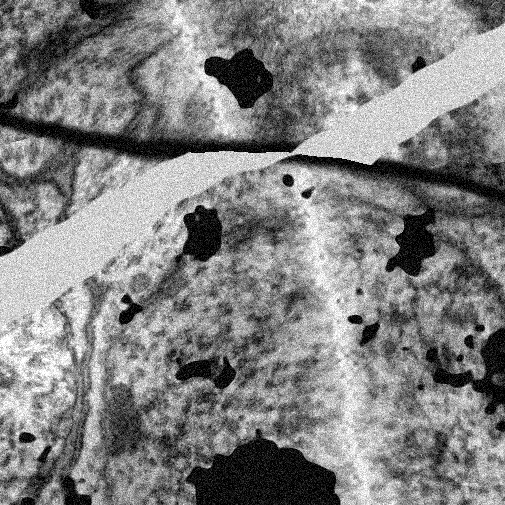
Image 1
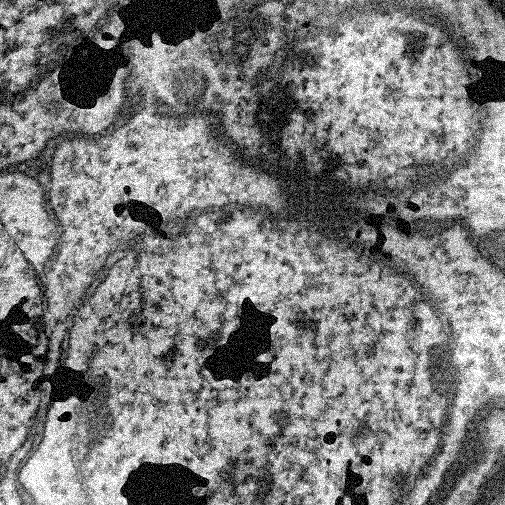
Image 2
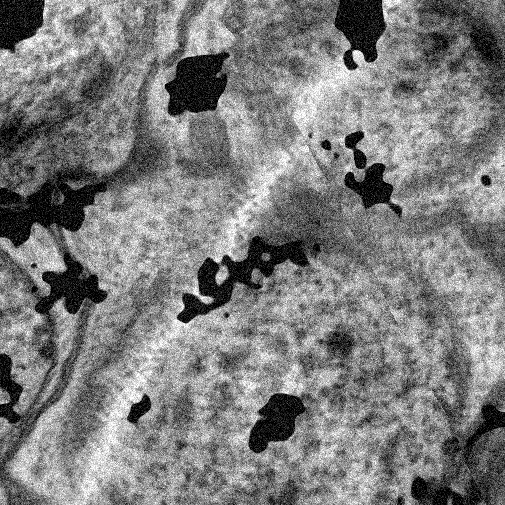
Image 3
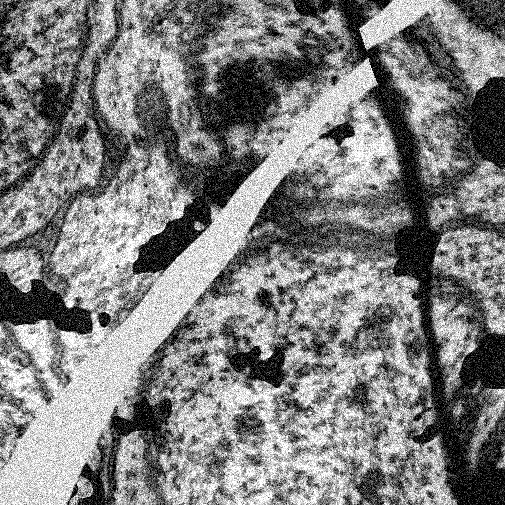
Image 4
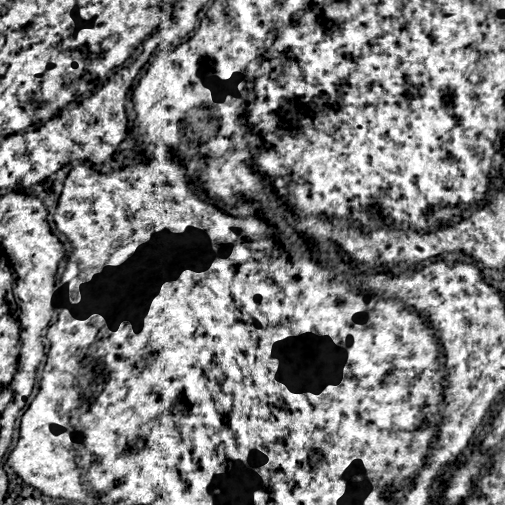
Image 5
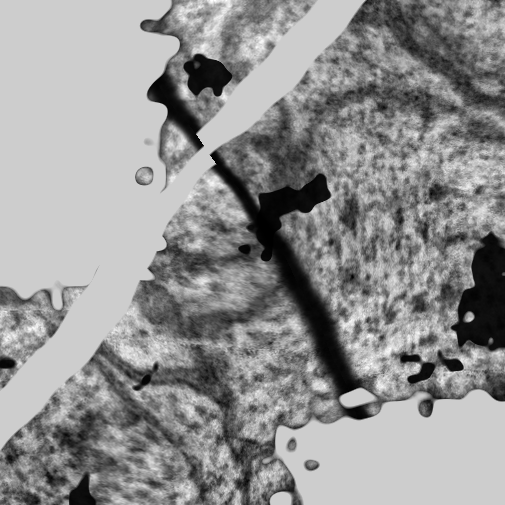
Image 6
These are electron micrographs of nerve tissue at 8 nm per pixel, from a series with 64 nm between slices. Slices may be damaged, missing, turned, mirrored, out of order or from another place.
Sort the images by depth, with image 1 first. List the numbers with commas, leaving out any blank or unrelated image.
1, 2, 3, 4, 5, 6

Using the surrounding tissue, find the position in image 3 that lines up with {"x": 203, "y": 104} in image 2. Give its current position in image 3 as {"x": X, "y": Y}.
{"x": 226, "y": 150}

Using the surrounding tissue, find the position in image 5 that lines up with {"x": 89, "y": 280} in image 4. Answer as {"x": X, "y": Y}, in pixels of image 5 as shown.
{"x": 97, "y": 245}

